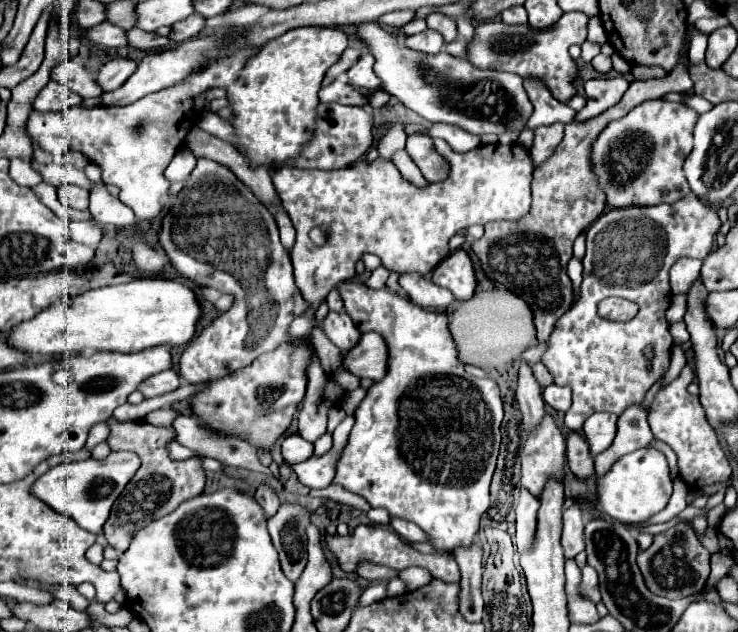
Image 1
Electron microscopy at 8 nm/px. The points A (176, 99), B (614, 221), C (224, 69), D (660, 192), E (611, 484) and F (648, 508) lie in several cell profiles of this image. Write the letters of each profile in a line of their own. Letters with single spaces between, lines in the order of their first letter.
A C
B
D
E F

